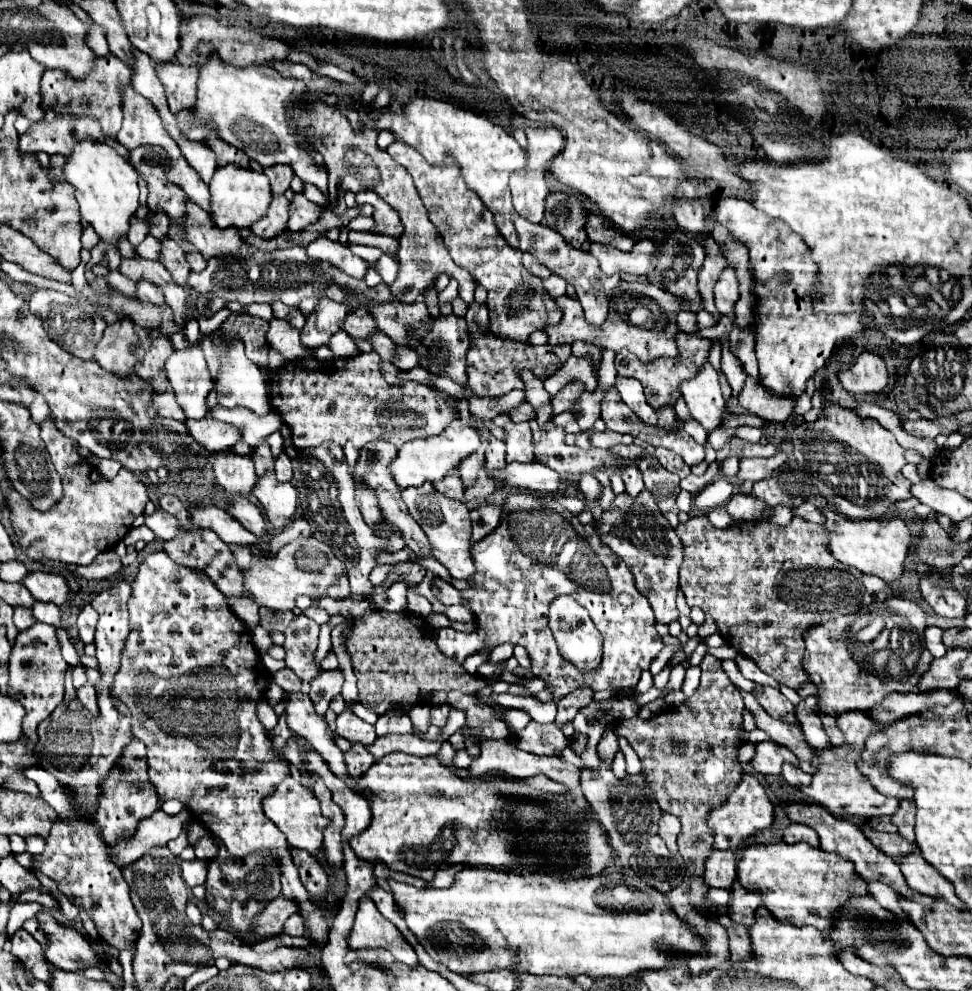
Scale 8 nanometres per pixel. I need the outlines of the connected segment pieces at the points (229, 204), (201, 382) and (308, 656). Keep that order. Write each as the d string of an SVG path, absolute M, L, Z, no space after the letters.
M233 164L219 166L209 182L211 192L211 218L217 228L249 228L253 222L265 216L271 202L269 180L263 172L249 168L237 168Z
M200 346L175 350L165 363L165 374L187 418L207 416L207 396L213 389L213 378Z
M299 614L285 630L285 666L291 668L301 680L311 682L321 668L315 666L315 650L319 638L319 624Z

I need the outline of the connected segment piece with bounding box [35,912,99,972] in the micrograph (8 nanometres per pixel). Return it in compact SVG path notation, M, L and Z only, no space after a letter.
M39 912L37 916L39 928L47 936L47 948L43 950L49 964L61 970L85 970L89 966L97 964L97 950L95 944L91 944L85 936L81 936L77 930L61 926L49 912Z

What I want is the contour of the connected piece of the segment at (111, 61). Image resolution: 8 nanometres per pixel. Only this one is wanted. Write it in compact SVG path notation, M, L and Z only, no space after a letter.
M107 54L103 58L97 58L93 70L89 72L89 78L85 80L73 80L63 70L45 70L41 82L41 107L43 110L53 110L56 115L91 116L101 120L103 132L111 134L109 138L115 138L113 134L119 132L123 112L121 112L121 98L119 92L131 84L131 70L125 66L119 58L113 58L113 54Z

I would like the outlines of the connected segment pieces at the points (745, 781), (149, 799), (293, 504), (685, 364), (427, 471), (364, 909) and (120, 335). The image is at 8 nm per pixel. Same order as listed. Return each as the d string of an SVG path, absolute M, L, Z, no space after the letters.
M743 774L741 782L729 794L729 798L725 798L725 802L709 814L709 828L713 830L713 838L715 838L713 848L717 850L743 848L749 836L753 836L759 830L771 828L771 824L773 824L773 806L765 794L765 788L751 774Z
M113 766L101 784L99 810L95 812L95 824L101 828L101 836L107 846L115 846L119 838L131 836L137 830L139 820L145 816L151 816L161 806L161 800L151 784L129 784L123 780L123 774L125 772L121 768Z
M267 470L257 478L253 486L253 496L261 502L269 522L279 530L295 514L297 507L297 490L289 482L279 482L273 470Z
M681 330L675 334L675 342L679 346L679 356L677 358L657 358L657 362L643 364L633 354L629 354L629 350L619 350L617 356L615 356L617 372L637 378L643 384L643 392L645 392L645 398L647 398L649 406L653 406L653 408L663 408L663 406L669 404L671 392L677 390L677 386L683 378L691 376L699 366L703 366L703 362L707 360L709 348L711 348L709 340L699 338L699 334L687 334L687 332L681 332Z
M457 420L451 422L441 434L433 436L433 438L421 438L421 440L413 440L413 442L405 442L405 446L401 446L397 452L397 458L391 462L389 470L393 474L393 480L397 482L397 486L409 488L409 486L421 486L427 480L437 482L441 480L451 468L459 466L459 462L463 458L467 458L469 454L473 454L479 446L479 434L477 430L469 428L465 422Z
M365 896L359 902L357 918L353 924L353 930L347 936L347 944L351 950L357 948L385 948L393 954L397 962L403 962L407 966L417 964L417 956L413 948L403 940L401 932L381 916L377 906Z
M121 318L105 328L95 348L95 362L113 374L127 376L143 360L143 354L145 350L135 334L135 324L129 318Z

